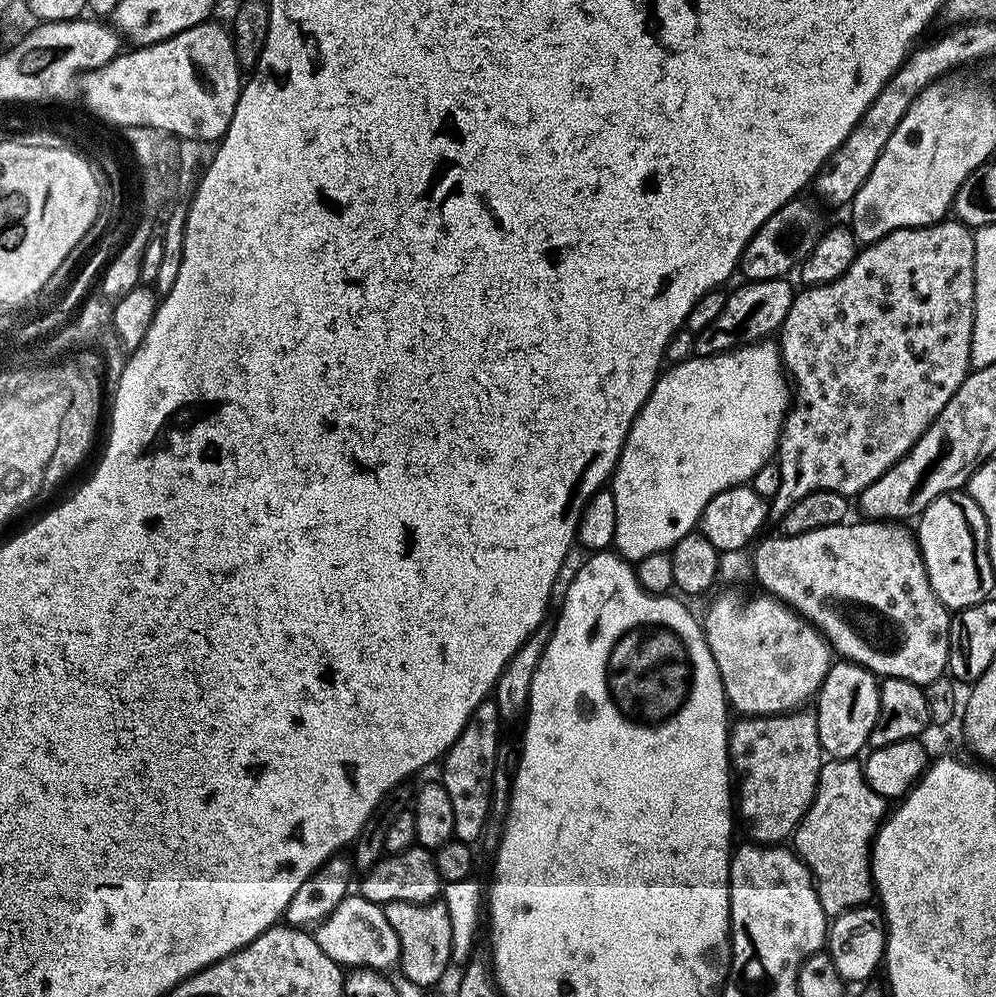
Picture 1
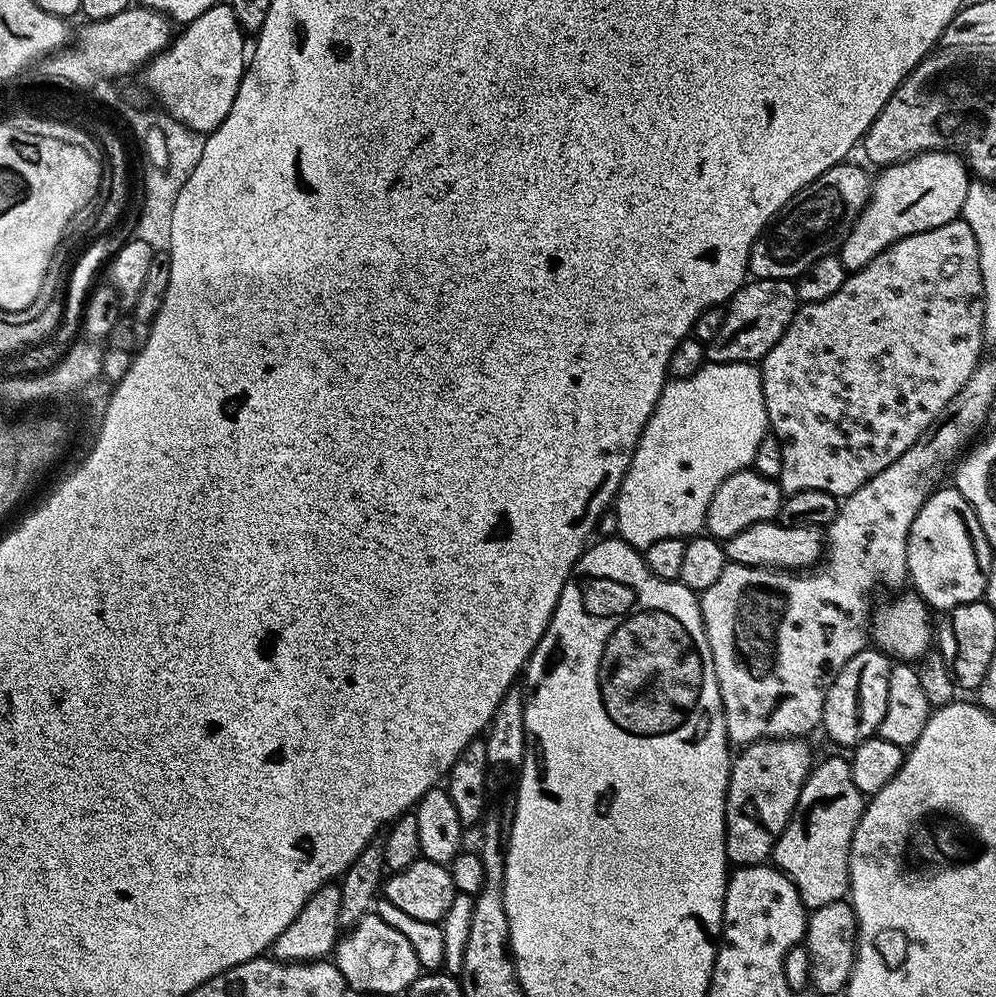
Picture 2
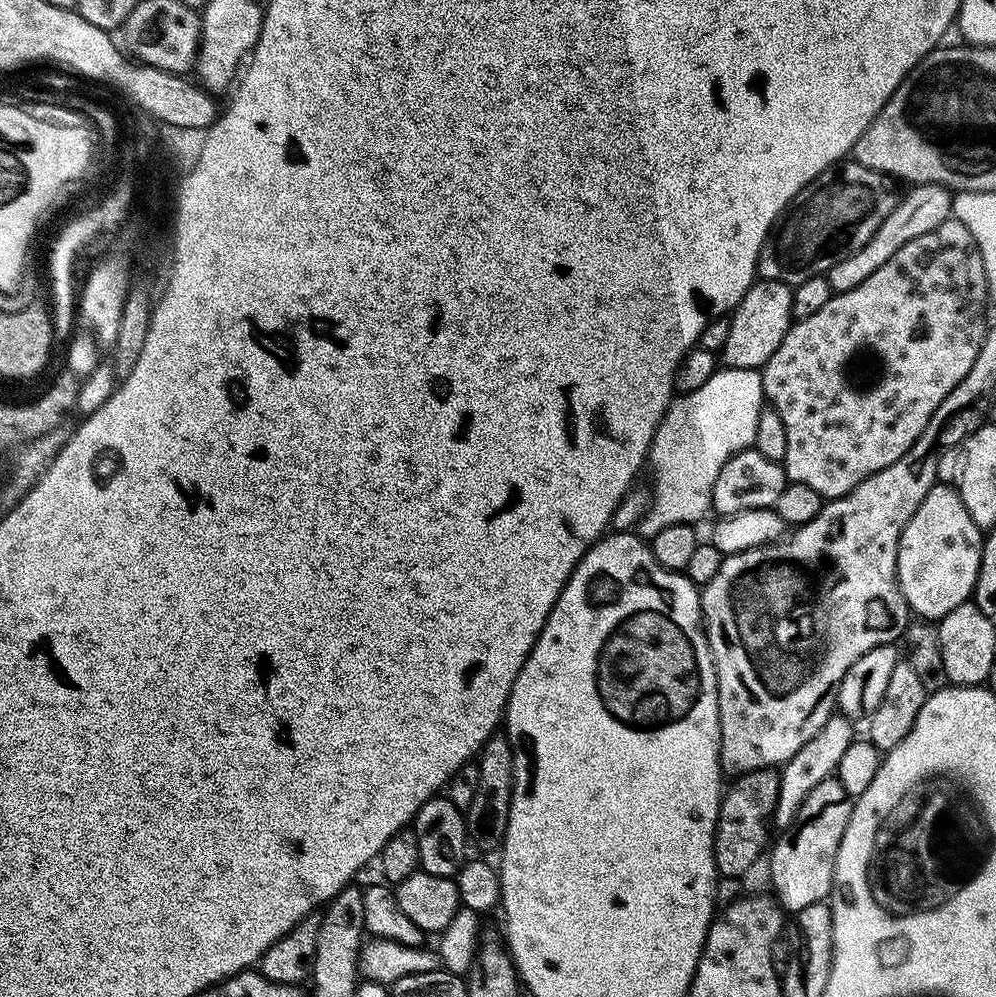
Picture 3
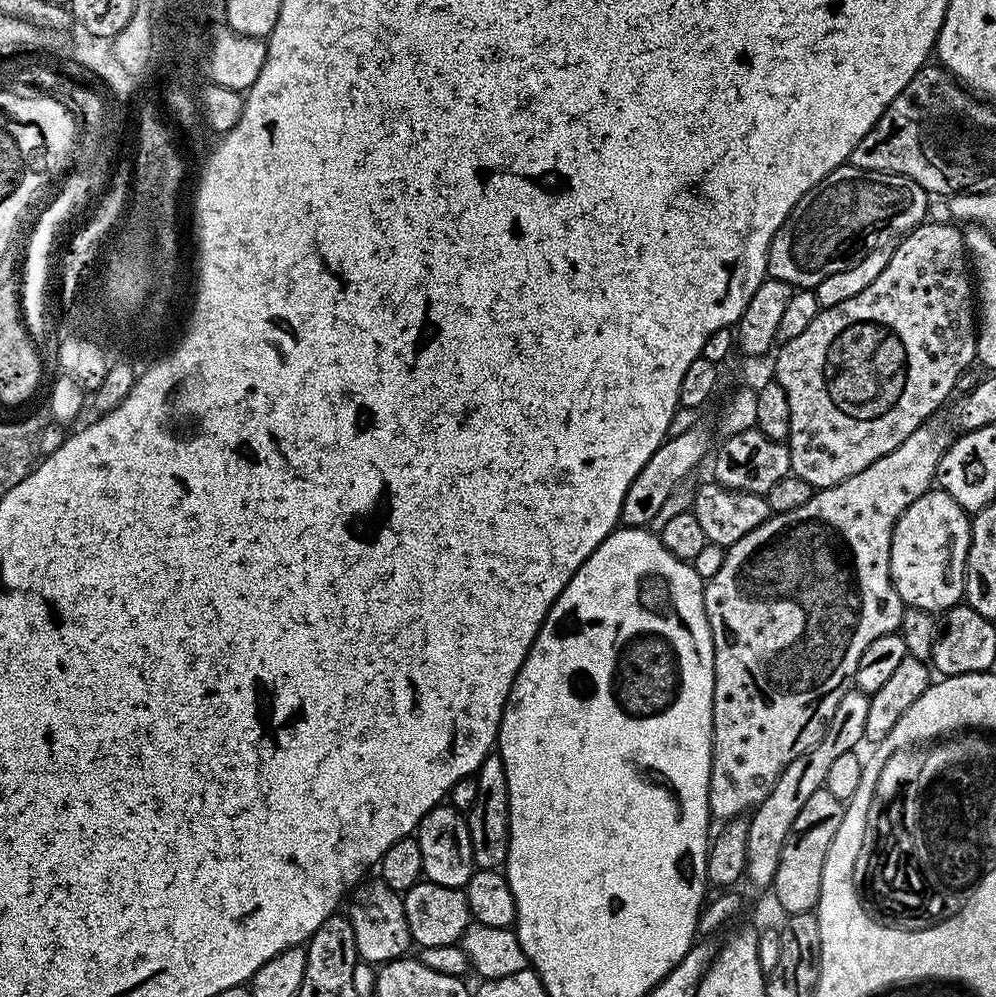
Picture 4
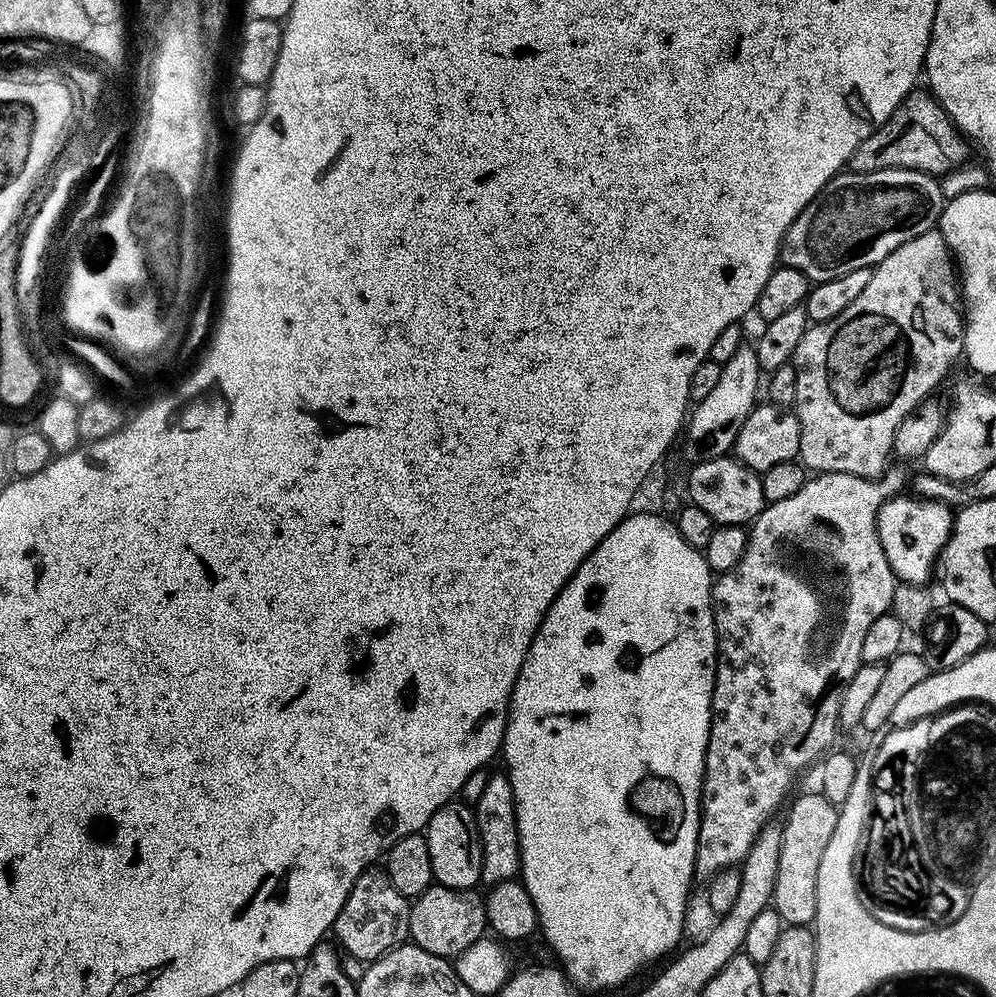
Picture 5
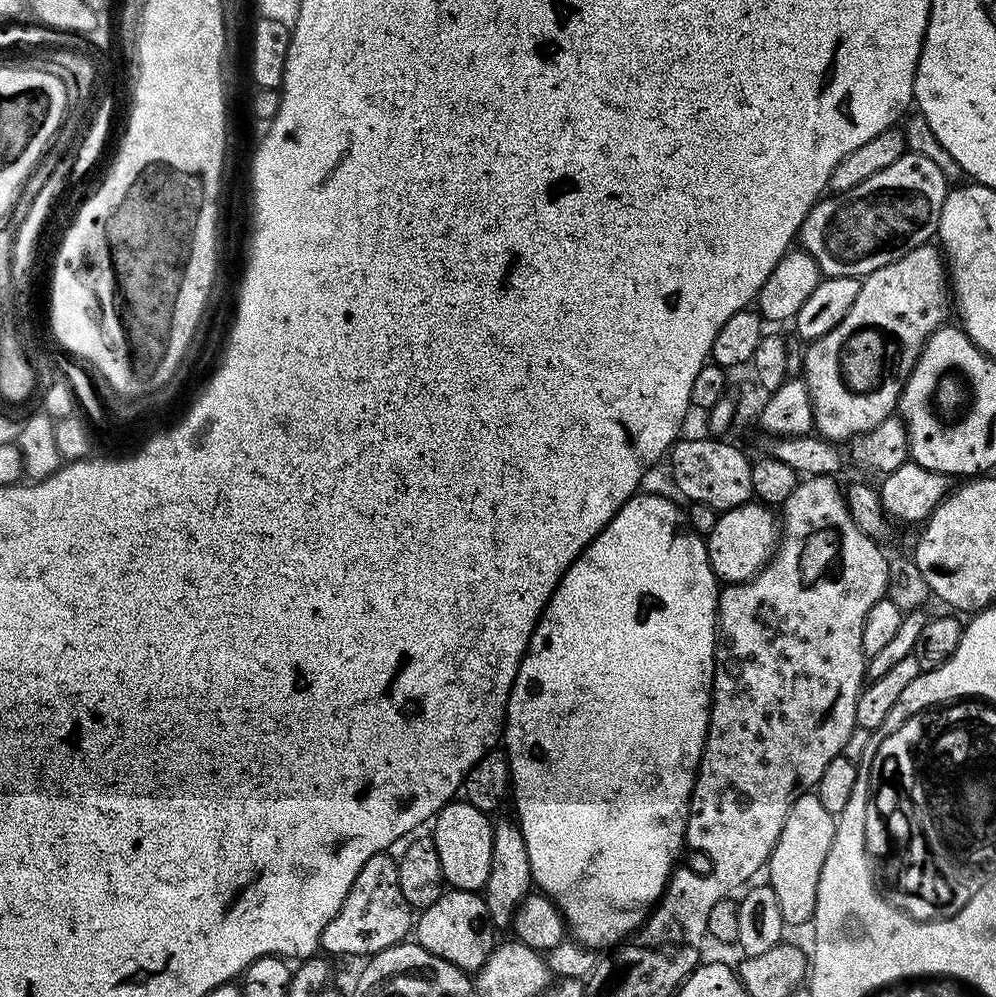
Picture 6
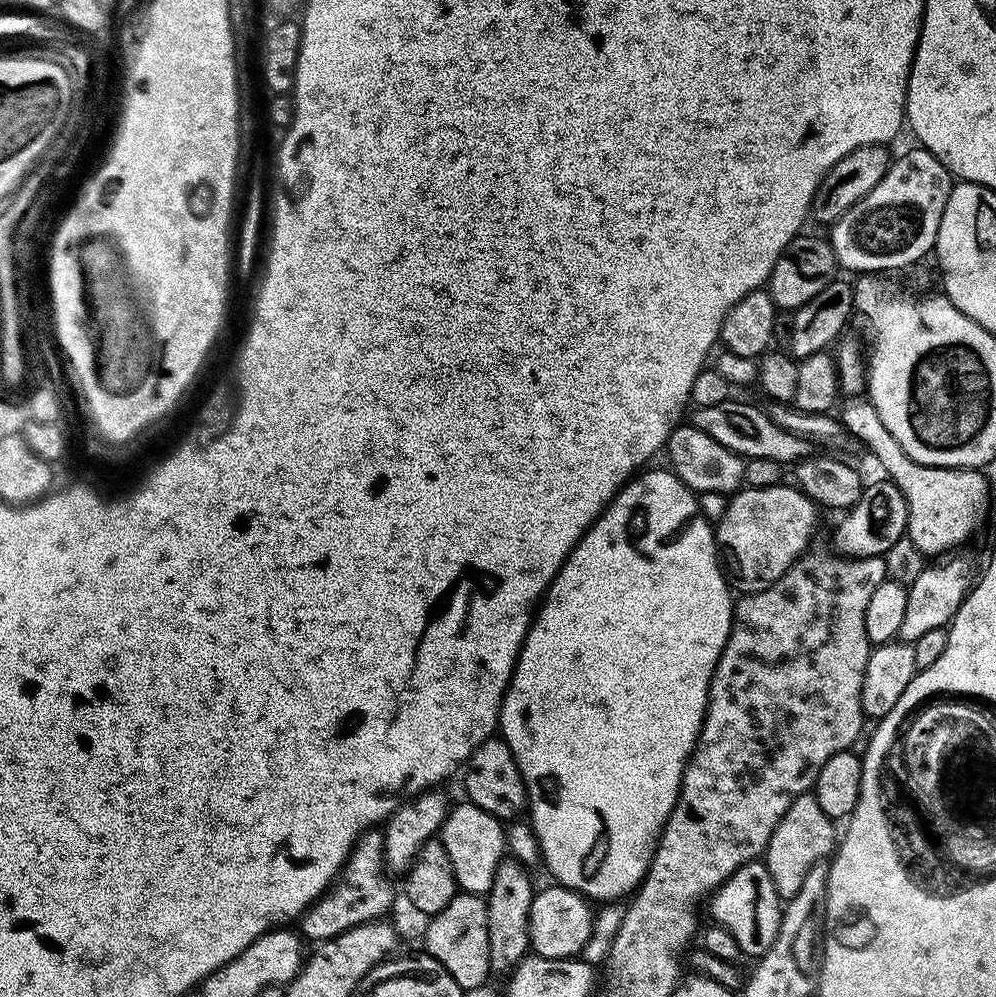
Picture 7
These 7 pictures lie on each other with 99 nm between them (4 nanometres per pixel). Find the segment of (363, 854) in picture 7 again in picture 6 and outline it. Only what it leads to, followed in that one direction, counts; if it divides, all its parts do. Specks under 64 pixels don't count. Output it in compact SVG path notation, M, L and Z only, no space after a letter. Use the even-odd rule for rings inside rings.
M379 852L358 870L358 878L354 878L354 886L350 886L350 894L342 902L338 914L330 918L330 922L320 935L320 948L333 952L336 956L364 956L386 950L390 946L401 943L404 936L413 931L414 910L402 898L402 886L398 886L397 857L388 852Z

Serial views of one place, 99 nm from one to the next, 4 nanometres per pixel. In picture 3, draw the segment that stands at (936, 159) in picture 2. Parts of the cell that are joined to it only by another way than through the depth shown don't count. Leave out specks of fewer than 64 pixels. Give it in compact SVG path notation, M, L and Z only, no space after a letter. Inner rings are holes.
M918 184L909 189L905 196L903 193L899 197L890 218L886 218L886 222L882 222L882 226L878 226L874 238L870 238L870 242L866 242L866 246L862 246L862 250L850 254L828 271L826 275L833 293L854 290L854 286L866 282L866 278L870 278L870 274L874 274L874 270L878 270L878 266L890 262L890 258L894 258L894 254L898 254L898 250L902 246L906 246L906 242L927 232L935 232L938 226L942 226L942 222L946 222L952 216L953 193L944 185Z

